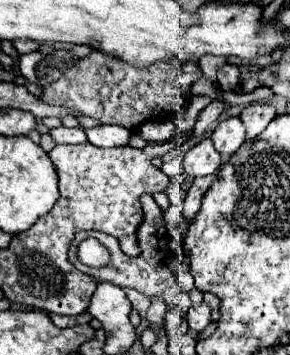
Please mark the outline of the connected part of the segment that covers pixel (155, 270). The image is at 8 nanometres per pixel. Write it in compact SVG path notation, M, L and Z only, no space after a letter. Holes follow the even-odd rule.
M142 195L142 209L144 209L144 219L136 231L138 235L138 247L140 247L140 255L138 257L128 257L120 251L118 247L118 239L108 235L108 233L102 233L102 231L78 231L76 237L72 239L72 245L70 245L68 257L72 265L90 277L94 277L98 283L100 281L108 281L108 283L114 283L118 287L134 287L138 291L142 291L144 295L148 297L156 297L156 295L162 295L170 309L178 309L182 313L186 313L190 309L190 297L186 293L182 293L178 281L176 281L176 275L174 275L174 269L166 269L164 265L164 257L166 257L166 251L162 253L162 239L168 239L168 229L166 229L166 221L164 221L164 213L160 211L160 207L156 205L156 201L152 199L152 195ZM86 237L96 237L100 239L112 253L112 259L106 267L102 269L92 269L78 260L78 245L82 239Z

